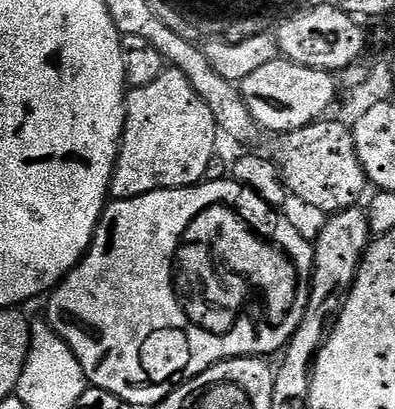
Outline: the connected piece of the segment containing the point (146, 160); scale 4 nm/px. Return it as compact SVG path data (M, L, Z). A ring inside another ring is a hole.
M167 68L157 80L144 88L133 88L126 96L126 127L110 181L111 199L135 198L157 190L179 190L185 186L196 186L207 177L214 162L214 149L218 146L220 131L212 116L212 108L192 88L192 80L184 72Z

